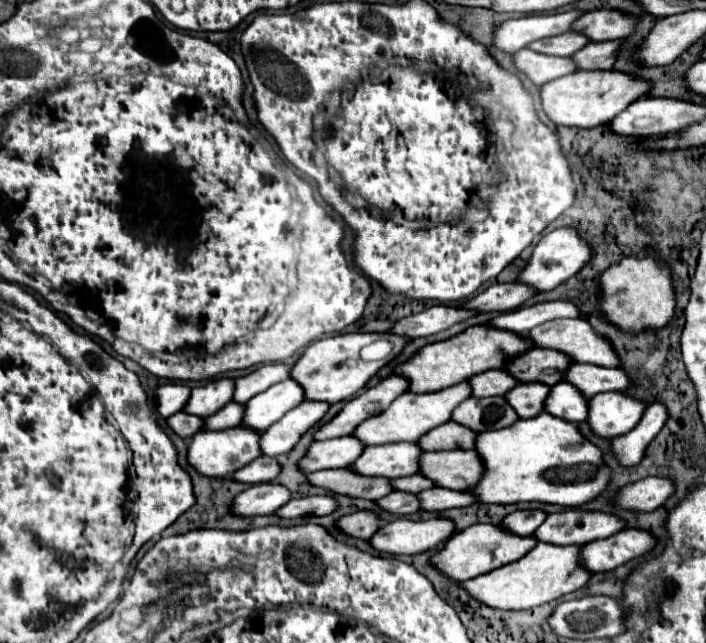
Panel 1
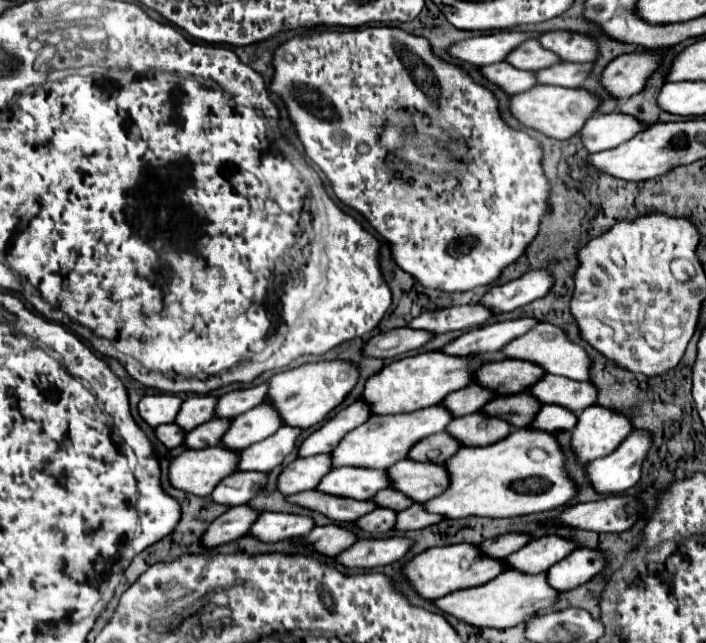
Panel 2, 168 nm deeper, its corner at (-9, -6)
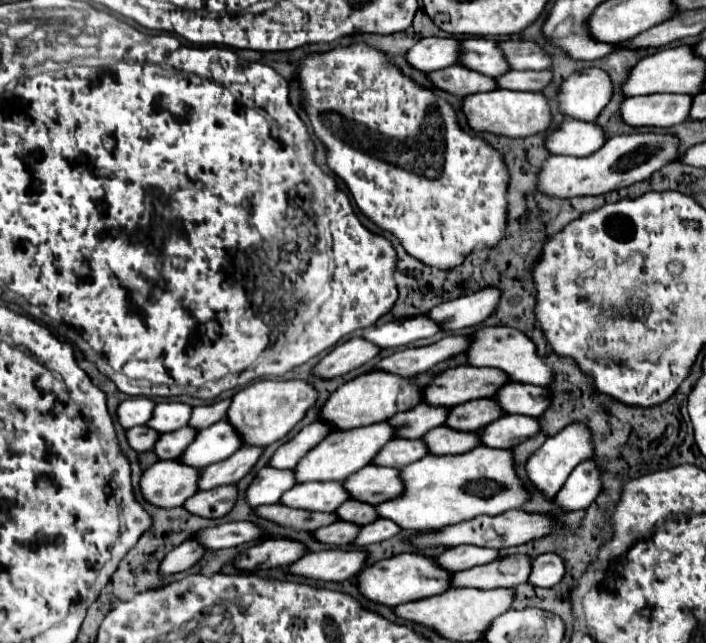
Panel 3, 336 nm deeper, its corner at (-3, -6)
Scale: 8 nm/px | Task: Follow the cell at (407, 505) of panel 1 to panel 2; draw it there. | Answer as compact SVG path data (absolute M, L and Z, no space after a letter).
M375 508L371 514L365 514L363 518L359 518L355 522L355 526L365 530L365 532L379 532L379 534L383 534L383 532L393 530L395 518L397 518L397 512L387 510L387 508Z

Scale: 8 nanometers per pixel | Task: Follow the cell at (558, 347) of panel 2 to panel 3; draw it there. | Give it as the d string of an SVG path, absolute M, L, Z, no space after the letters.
M493 326L493 328L481 328L473 336L471 350L467 350L469 364L471 366L491 366L499 368L509 374L513 382L523 382L523 384L537 384L537 386L549 386L553 382L553 372L551 366L537 354L537 348L533 340L523 334L517 328L509 326Z

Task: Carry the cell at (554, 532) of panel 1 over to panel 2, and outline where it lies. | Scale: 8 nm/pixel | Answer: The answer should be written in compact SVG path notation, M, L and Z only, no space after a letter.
M543 536L539 540L529 542L515 554L507 556L503 562L509 570L519 570L523 574L541 574L561 558L565 558L577 546L561 536Z

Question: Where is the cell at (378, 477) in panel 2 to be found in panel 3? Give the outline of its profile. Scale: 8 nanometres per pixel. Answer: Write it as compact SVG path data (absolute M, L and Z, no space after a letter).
M303 482L287 490L281 498L285 506L319 512L335 512L345 500L349 500L349 492L343 482Z

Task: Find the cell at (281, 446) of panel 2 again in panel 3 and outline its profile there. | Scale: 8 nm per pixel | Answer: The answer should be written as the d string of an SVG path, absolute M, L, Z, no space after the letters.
M243 446L227 460L215 462L203 470L203 476L199 480L199 490L209 490L223 484L235 484L239 482L261 458L265 448L261 446Z

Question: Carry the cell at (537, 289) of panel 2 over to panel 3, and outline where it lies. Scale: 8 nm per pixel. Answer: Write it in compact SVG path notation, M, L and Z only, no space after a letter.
M487 286L469 296L443 302L435 306L429 314L433 314L437 322L441 322L443 330L461 330L461 328L477 326L485 318L489 318L495 312L499 300L501 300L501 290Z

